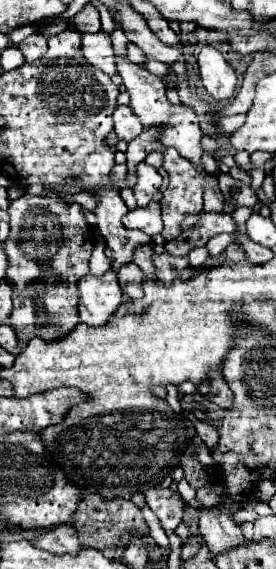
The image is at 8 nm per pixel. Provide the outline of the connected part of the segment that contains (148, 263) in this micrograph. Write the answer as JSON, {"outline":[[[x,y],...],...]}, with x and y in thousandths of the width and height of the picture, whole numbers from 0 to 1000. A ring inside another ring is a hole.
{"outline":[[[504,432],[504,439],[489,439],[489,464],[518,475],[518,482],[547,492],[562,492],[562,464],[554,464],[554,436],[533,432]]]}

